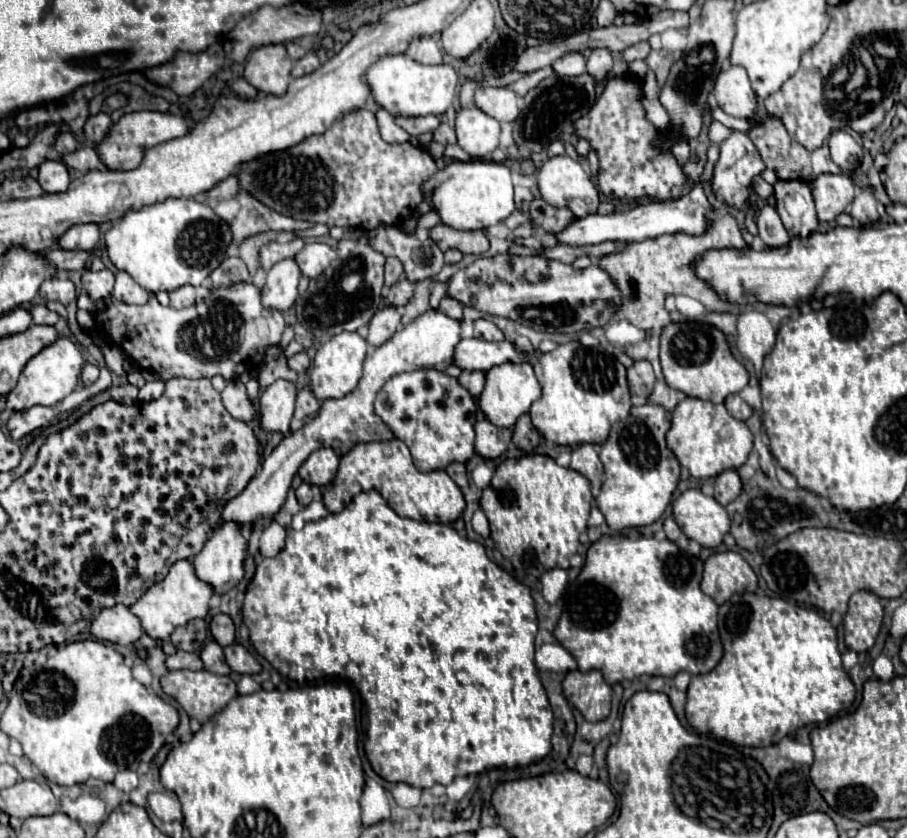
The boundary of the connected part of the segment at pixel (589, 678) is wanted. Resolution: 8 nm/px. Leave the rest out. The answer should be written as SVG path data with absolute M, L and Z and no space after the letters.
M569 671L563 679L563 695L587 721L603 721L611 711L611 687L599 671Z

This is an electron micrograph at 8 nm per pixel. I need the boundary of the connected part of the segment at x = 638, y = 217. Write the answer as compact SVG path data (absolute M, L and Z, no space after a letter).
M711 145L707 153L707 163L697 187L691 189L691 193L679 197L677 201L657 201L649 205L639 205L627 211L615 211L611 215L599 215L591 213L589 217L575 219L571 225L567 225L561 233L555 233L557 241L563 245L571 247L583 247L583 245L597 245L603 241L643 241L643 239L653 239L665 233L687 233L687 235L699 235L707 227L707 217L705 213L711 209L711 203L707 201L704 193L704 184L709 182L713 175L713 167L719 157L719 147Z

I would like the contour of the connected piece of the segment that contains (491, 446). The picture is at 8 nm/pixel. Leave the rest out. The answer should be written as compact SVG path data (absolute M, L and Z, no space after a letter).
M487 419L475 423L475 453L483 459L501 457L511 443L511 429L495 427Z

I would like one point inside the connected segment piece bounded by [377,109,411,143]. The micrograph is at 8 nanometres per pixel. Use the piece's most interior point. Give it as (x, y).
(390, 131)

